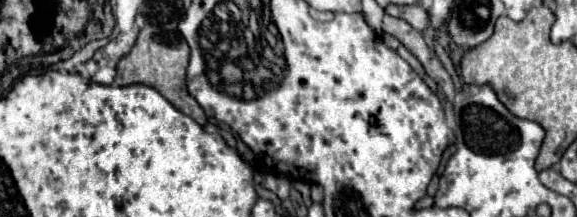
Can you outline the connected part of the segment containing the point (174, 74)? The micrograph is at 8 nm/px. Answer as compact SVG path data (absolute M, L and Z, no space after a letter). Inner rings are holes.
M145 24L145 28L139 32L139 38L133 46L133 50L117 64L117 76L115 76L115 86L129 86L129 84L147 84L155 90L159 90L177 110L181 110L183 114L191 116L197 124L205 126L207 118L205 112L201 110L201 106L195 102L195 98L189 94L187 90L187 82L185 82L185 72L187 72L187 64L189 64L189 46L185 40L179 40L179 44L163 44L159 40L155 40L155 28L151 24ZM137 52L157 52L157 54L137 54Z

